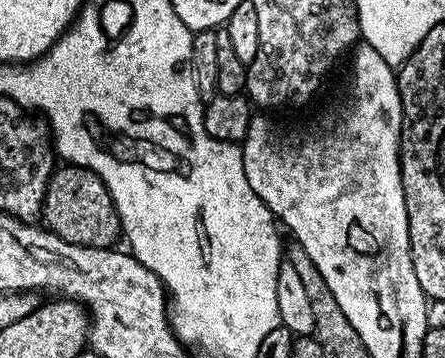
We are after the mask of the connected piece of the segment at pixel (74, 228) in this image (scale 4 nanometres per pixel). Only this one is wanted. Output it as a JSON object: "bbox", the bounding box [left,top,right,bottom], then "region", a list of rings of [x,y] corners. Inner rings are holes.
{"bbox":[42,164,122,250],"region":[[[64,164],[61,167],[61,170],[60,167],[53,169],[48,180],[42,211],[43,225],[73,246],[103,250],[115,247],[119,243],[116,241],[121,241],[122,227],[116,205],[104,181],[84,166]]]}

